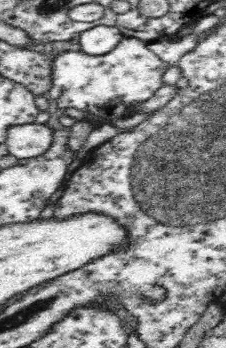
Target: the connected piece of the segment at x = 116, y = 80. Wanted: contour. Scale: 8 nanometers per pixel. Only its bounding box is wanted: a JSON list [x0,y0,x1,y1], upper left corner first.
[48,37,169,125]

